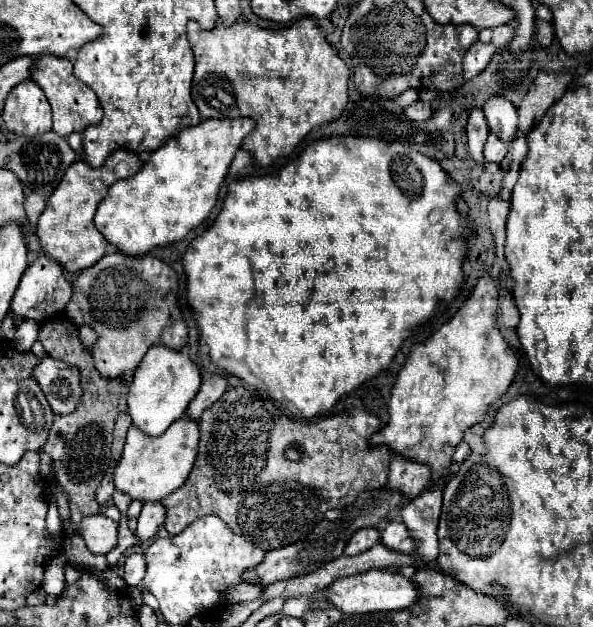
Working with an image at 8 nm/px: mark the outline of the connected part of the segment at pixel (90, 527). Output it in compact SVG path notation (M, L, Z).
M94 514L84 516L82 522L76 526L76 532L84 538L90 552L106 554L110 548L116 546L118 524L104 514Z

